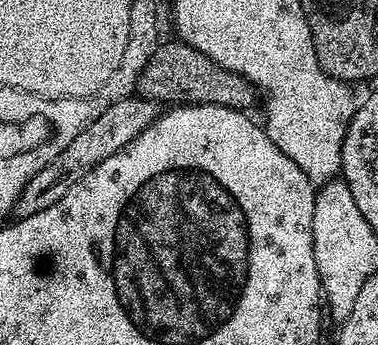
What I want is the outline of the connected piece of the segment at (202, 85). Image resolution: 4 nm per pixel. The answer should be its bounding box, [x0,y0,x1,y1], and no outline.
[136,41,256,111]

